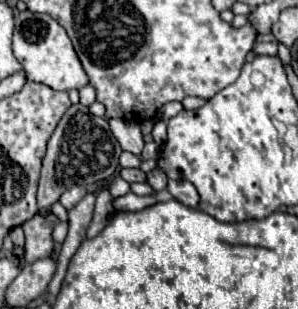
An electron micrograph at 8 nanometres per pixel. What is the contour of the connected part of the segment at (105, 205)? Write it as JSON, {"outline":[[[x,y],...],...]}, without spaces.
{"outline":[[[103,188],[102,192],[98,194],[96,198],[96,210],[94,210],[94,220],[90,222],[88,226],[88,232],[86,232],[86,238],[94,238],[98,232],[104,230],[108,218],[112,216],[114,212],[114,206],[112,206],[112,196],[108,188]]]}

